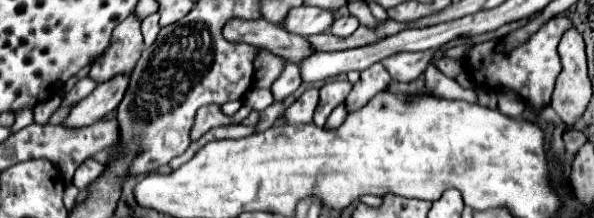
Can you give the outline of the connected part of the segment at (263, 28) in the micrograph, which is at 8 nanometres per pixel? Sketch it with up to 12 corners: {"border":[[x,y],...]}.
{"border":[[230,19],[224,39],[266,47],[298,63],[312,55],[304,37],[266,19]]}

